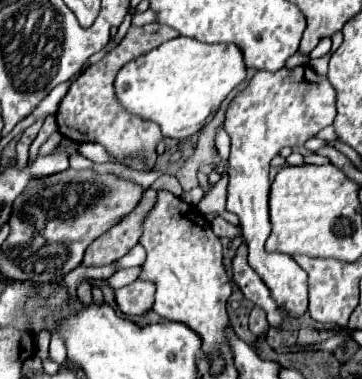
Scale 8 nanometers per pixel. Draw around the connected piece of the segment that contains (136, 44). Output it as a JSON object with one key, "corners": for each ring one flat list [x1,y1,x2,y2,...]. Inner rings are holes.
{"corners":[[146,24,146,26,132,26,128,30,128,34,124,36,124,40,110,52,104,54,104,58,92,66,88,66,78,80,70,86,68,94,62,98,60,108,56,112,56,122,58,122,58,130,62,136,74,140,74,142,98,142,106,148,106,152,110,156,114,156,116,162,124,162,128,158,140,158,144,164,152,166,156,162,156,146,162,140,162,132,158,128,158,124,150,124,146,120,138,120,138,116,128,114,114,96,114,78,118,74,118,70,138,58,140,54,160,46,166,40,176,38,178,32,174,32,172,28,166,28,162,24]]}

